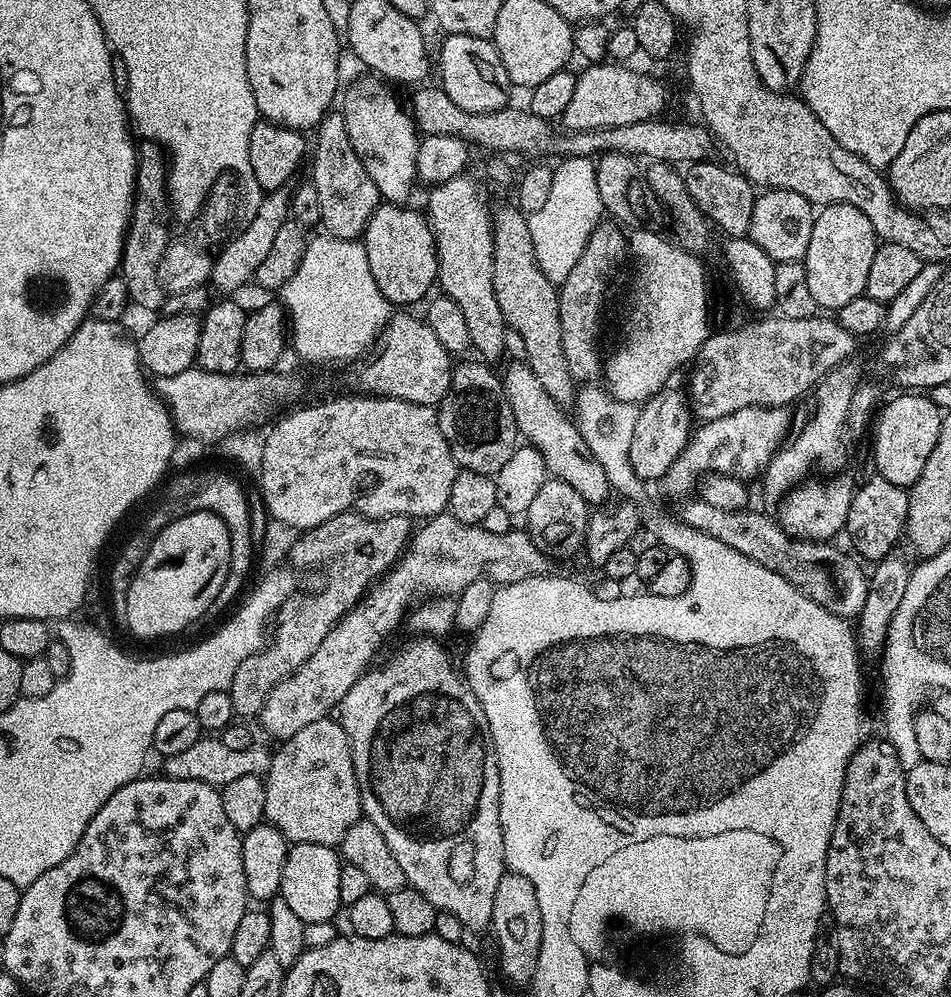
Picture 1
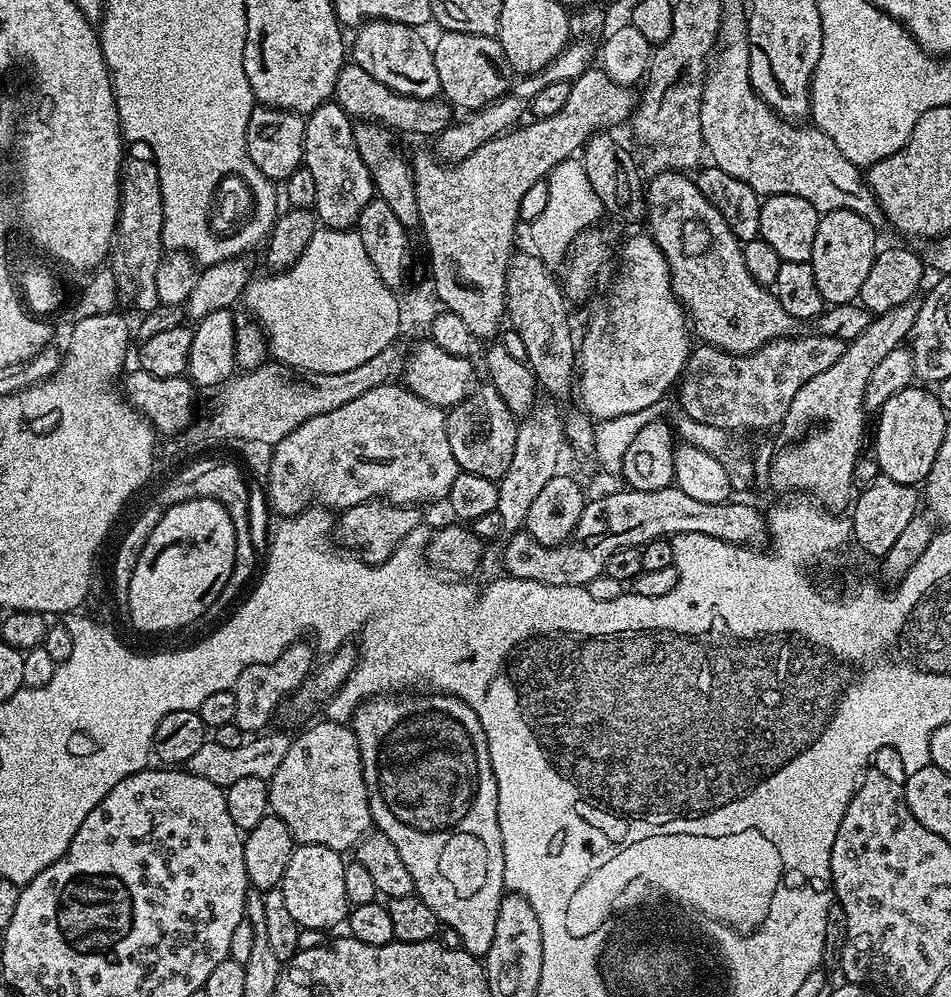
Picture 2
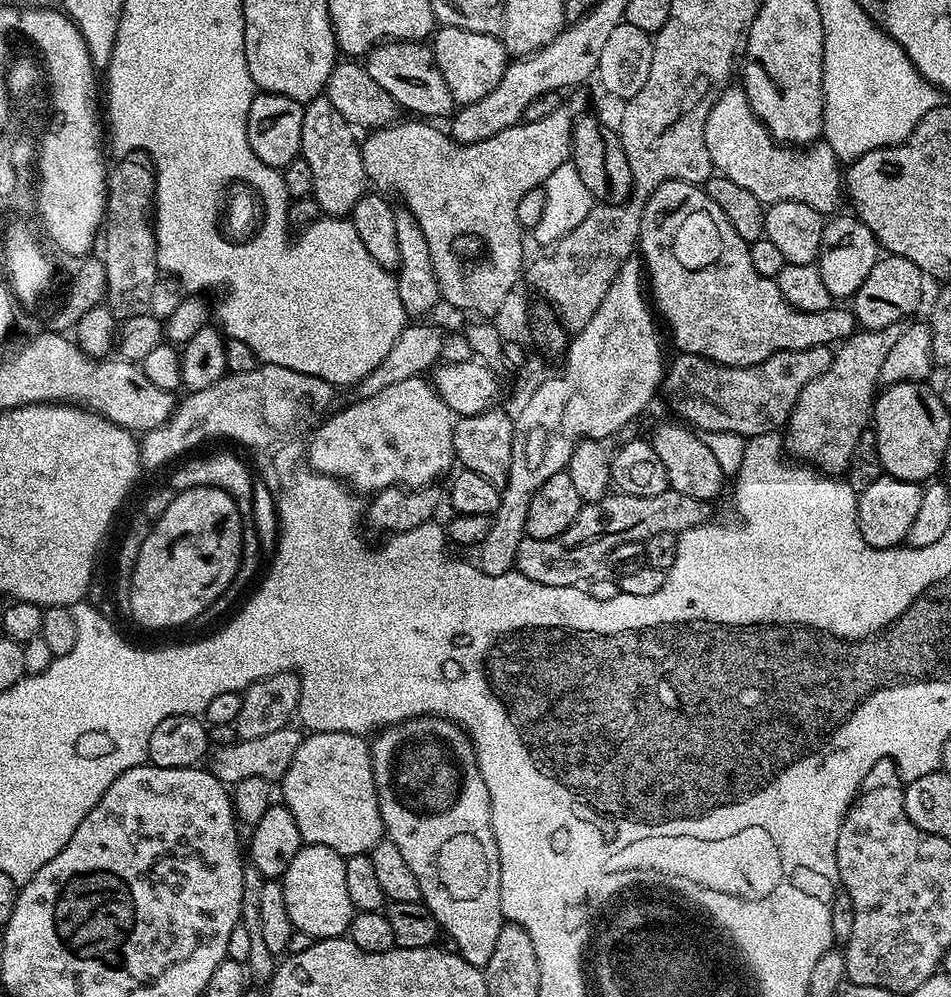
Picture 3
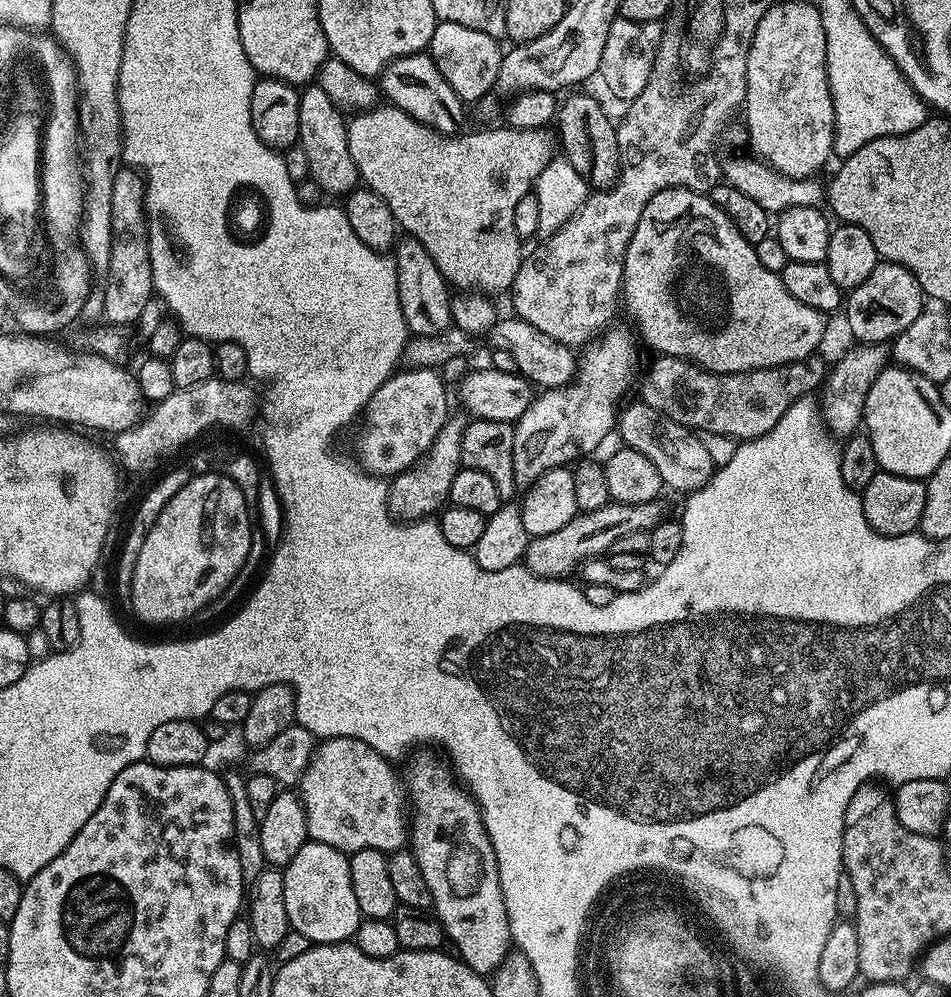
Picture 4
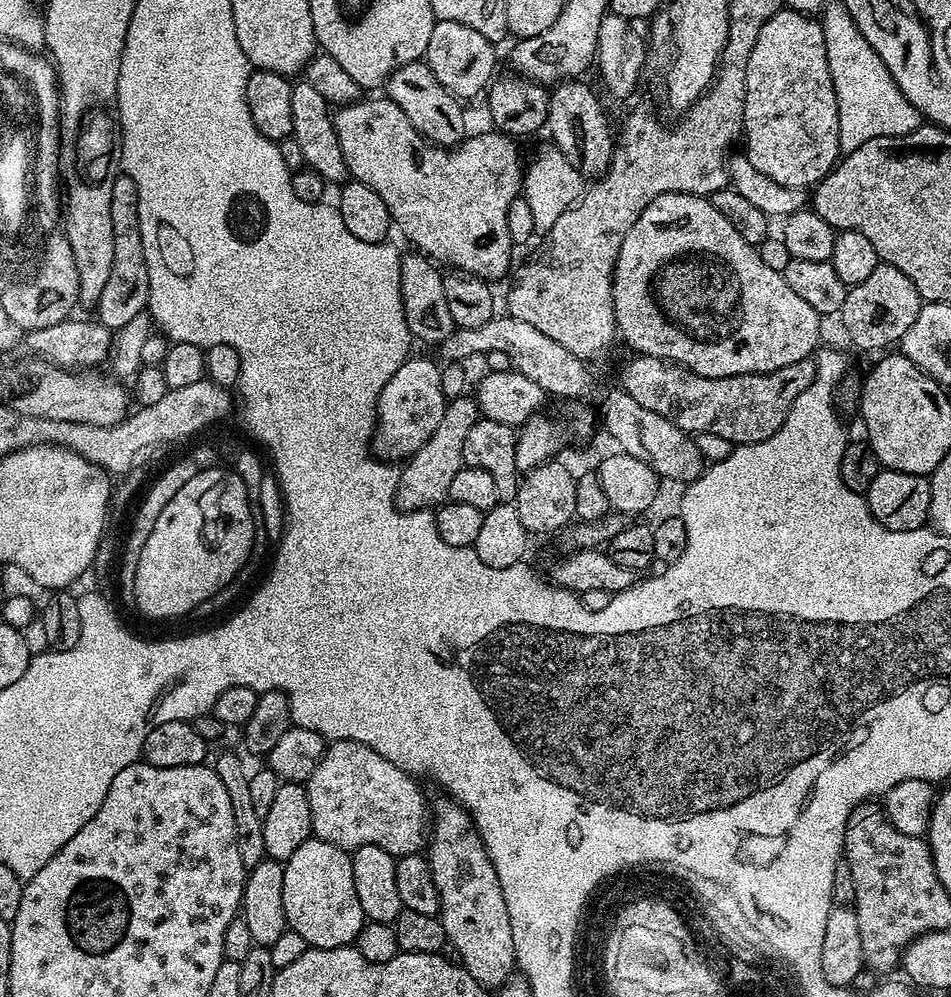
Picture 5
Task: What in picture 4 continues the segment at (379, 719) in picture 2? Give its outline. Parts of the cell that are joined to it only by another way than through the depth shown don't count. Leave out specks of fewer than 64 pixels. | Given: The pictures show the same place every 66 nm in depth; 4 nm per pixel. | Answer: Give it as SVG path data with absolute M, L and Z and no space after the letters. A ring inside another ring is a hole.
M420 752L408 764L408 792L406 788L406 800L407 803L408 800L412 803L412 814L410 810L410 851L412 857L418 862L418 870L422 870L422 878L426 878L426 886L430 886L434 915L439 920L441 926L443 926L445 937L450 941L450 944L457 948L455 951L458 953L459 959L468 964L470 970L481 974L491 974L496 971L497 966L508 956L514 944L510 934L510 922L506 914L506 902L504 901L502 886L498 878L498 862L494 854L494 846L490 842L488 831L484 825L484 815L480 813L480 806L477 804L475 796L458 779L457 773L450 767L449 761L447 759L444 760L439 760L438 757L431 756L428 752Z

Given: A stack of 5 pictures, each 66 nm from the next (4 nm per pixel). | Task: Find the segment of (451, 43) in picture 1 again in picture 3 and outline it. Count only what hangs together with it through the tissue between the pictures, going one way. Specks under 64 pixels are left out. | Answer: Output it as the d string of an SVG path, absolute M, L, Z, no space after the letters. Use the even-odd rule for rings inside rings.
M437 27L431 37L430 47L442 78L446 78L453 101L460 106L478 102L478 98L486 98L486 94L490 94L490 90L502 82L502 74L510 63L503 40L461 28Z

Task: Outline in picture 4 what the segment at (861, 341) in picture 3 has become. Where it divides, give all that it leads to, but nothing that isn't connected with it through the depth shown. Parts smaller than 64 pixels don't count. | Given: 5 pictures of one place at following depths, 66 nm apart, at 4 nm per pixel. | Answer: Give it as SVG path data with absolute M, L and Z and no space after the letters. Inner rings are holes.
M857 343L836 365L831 365L822 385L824 397L819 397L818 409L822 423L833 437L847 438L861 427L866 406L866 394L874 386L874 378L889 363L890 348L888 344ZM836 435L836 436L835 436Z

